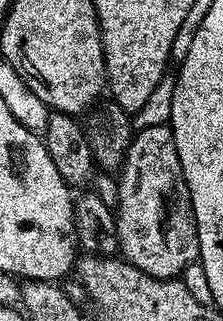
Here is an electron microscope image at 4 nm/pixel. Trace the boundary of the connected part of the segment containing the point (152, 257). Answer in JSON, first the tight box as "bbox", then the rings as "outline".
{"bbox":[115,123,198,280],"outline":[[[169,123],[137,129],[131,135],[126,157],[116,176],[118,184],[118,204],[116,207],[115,236],[118,237],[118,252],[153,280],[173,280],[181,277],[189,264],[198,260],[198,231],[194,225],[194,211],[190,205],[190,195],[186,179],[176,154],[173,130]]]}

